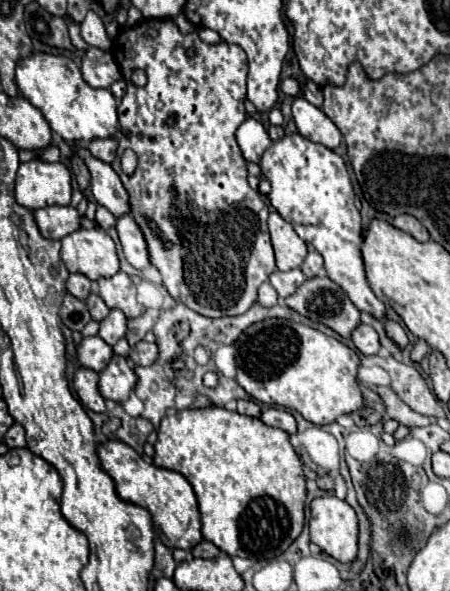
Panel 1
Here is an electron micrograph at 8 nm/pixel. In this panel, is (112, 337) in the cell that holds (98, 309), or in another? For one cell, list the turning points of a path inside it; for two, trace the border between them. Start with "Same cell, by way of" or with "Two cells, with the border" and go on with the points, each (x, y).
Two cells, with the border (99, 324), (101, 323), (101, 320), (104, 320), (110, 314), (110, 309)

